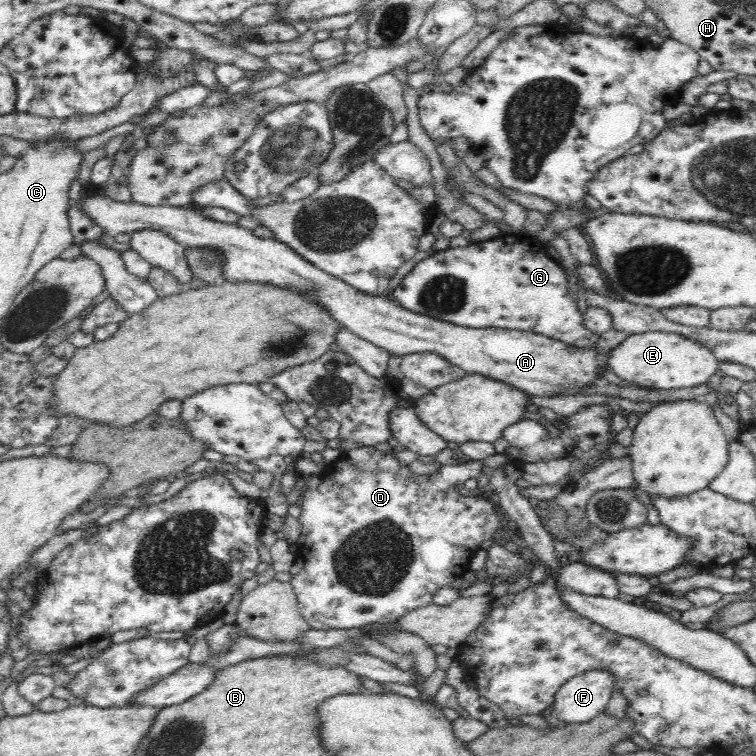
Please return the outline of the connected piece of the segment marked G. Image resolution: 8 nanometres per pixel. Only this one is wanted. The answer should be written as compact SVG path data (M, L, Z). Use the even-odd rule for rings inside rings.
M506 233L494 239L466 248L448 248L436 251L433 256L421 260L394 289L390 295L408 311L424 314L452 325L466 328L524 330L562 341L570 347L592 347L600 343L601 335L588 329L583 323L577 299L570 295L568 276L561 263L546 252L546 245L536 237L522 233Z

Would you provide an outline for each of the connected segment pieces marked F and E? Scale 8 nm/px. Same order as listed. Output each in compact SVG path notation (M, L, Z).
M608 670L579 674L558 690L553 715L567 724L590 722L605 710L616 688L615 674Z
M648 331L630 335L608 356L608 366L617 376L638 386L658 390L680 389L706 384L721 365L718 357L692 339L678 333Z

